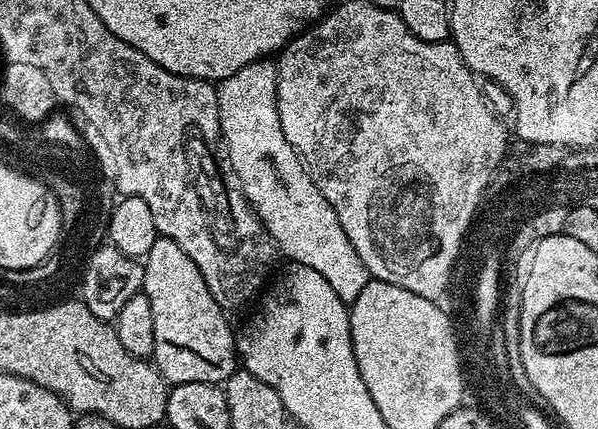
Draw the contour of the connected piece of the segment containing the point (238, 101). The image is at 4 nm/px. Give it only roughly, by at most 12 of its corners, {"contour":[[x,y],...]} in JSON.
{"contour":[[278,71],[218,83],[222,145],[280,255],[352,304],[369,275],[281,132]]}

